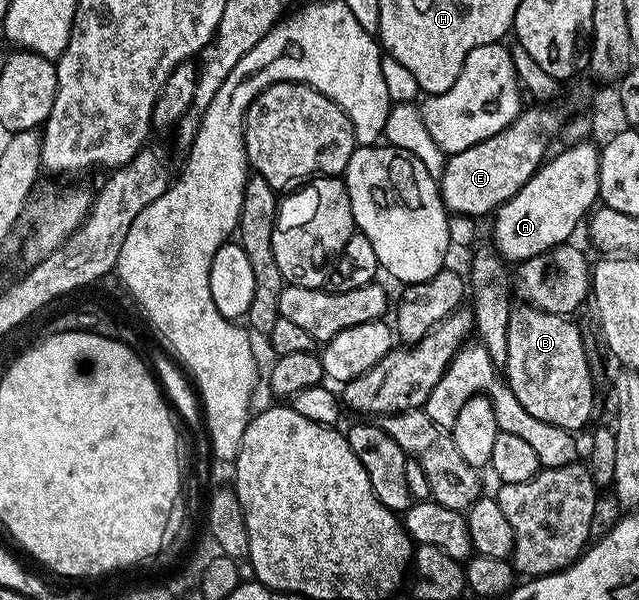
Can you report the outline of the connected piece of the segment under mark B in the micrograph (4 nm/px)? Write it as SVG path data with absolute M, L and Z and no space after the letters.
M529 305L515 306L508 321L508 357L504 379L512 393L516 393L516 401L520 401L532 417L540 417L540 421L548 421L548 425L560 425L560 429L578 433L594 411L594 379L590 376L590 359L586 356L582 331L574 321L565 315L544 313Z

